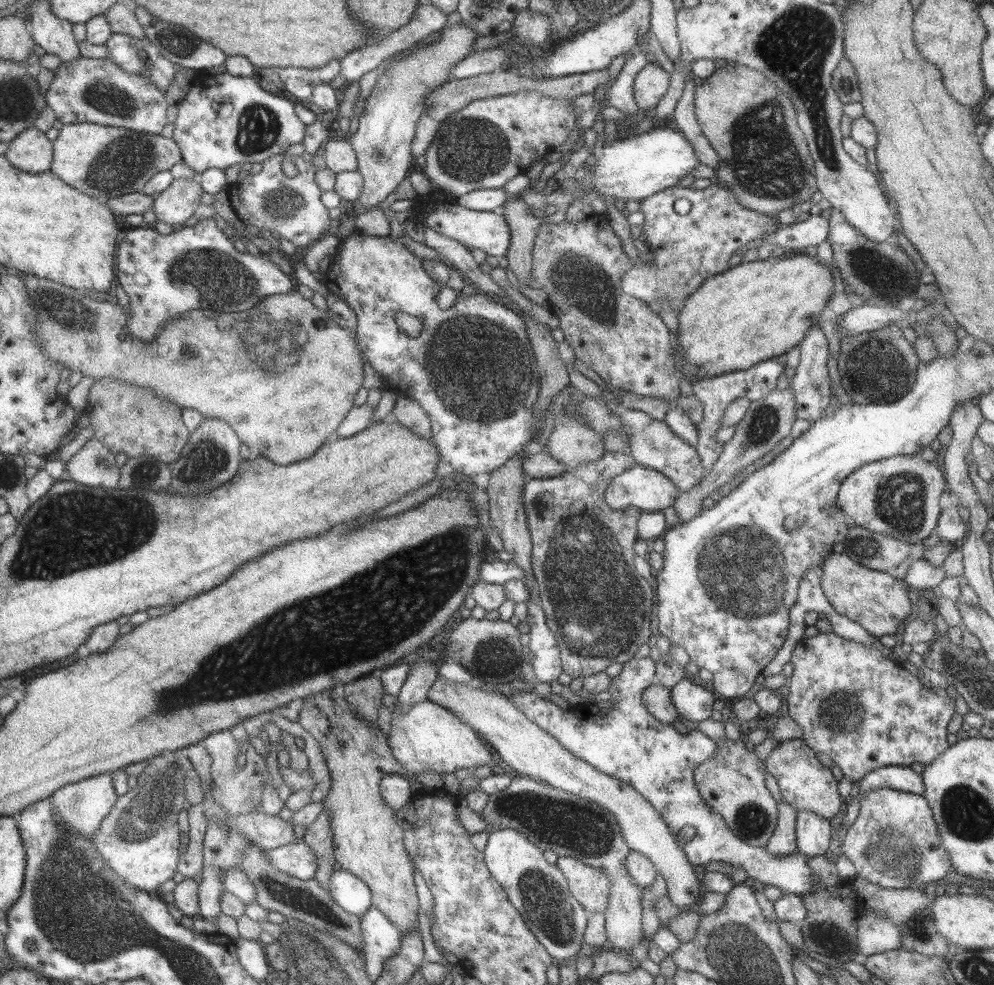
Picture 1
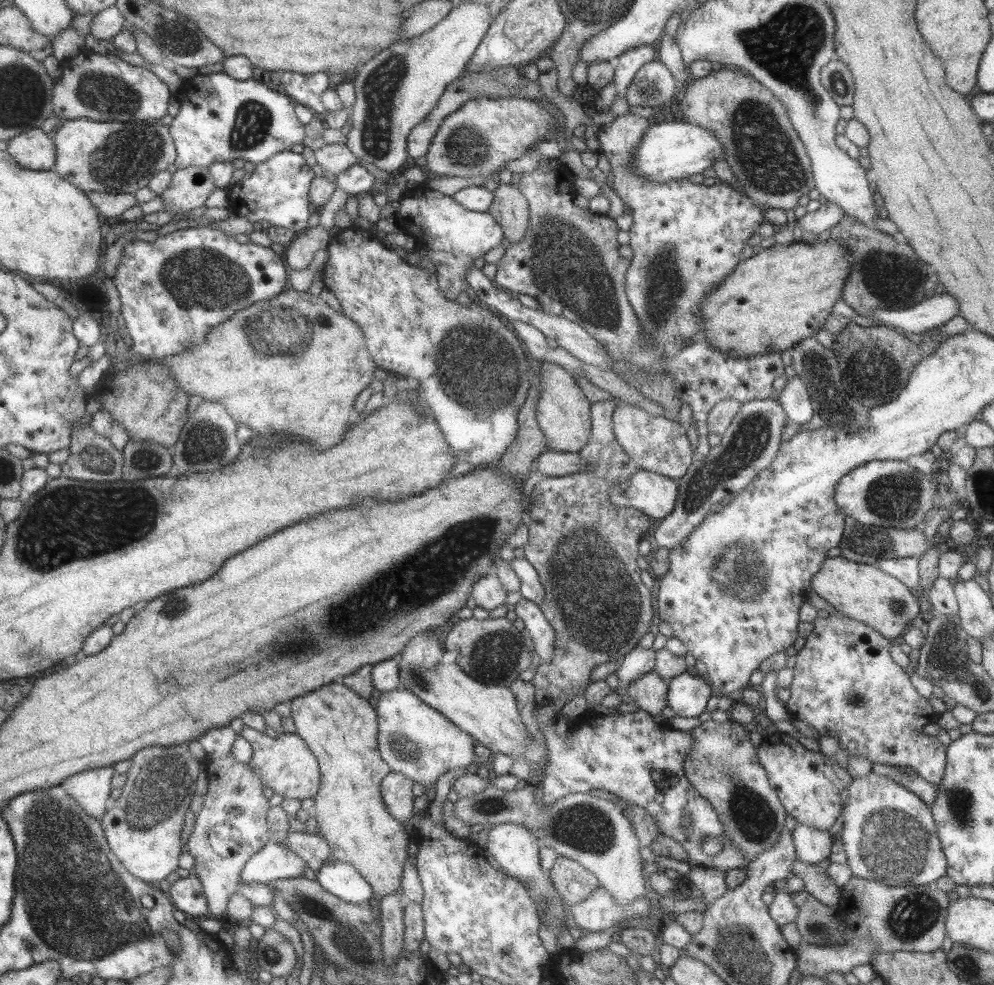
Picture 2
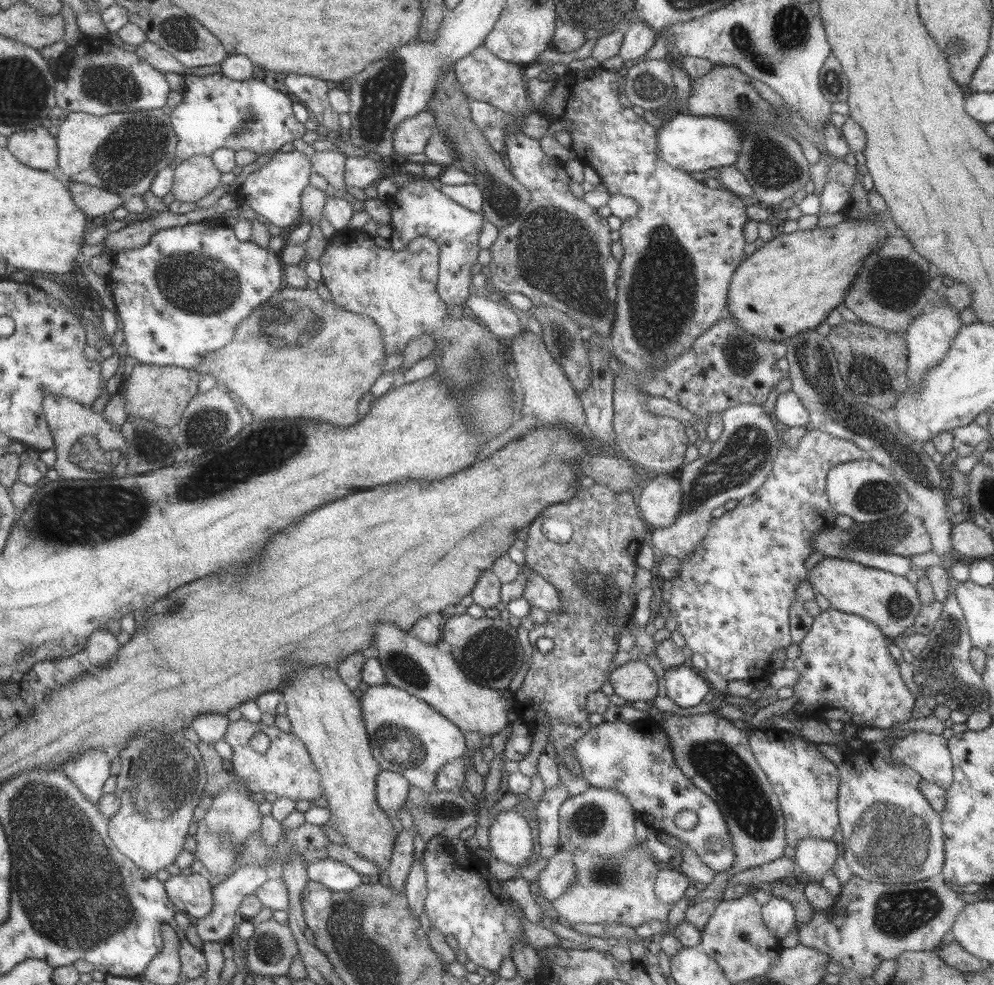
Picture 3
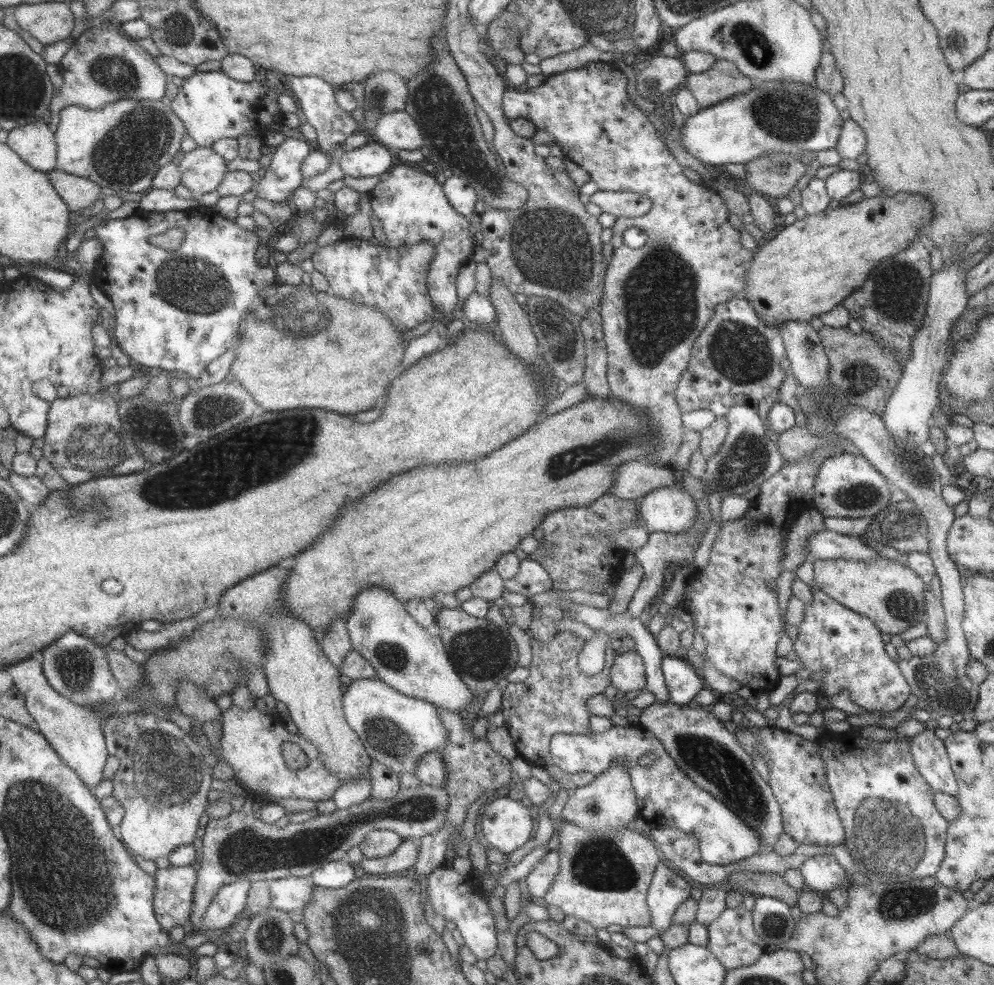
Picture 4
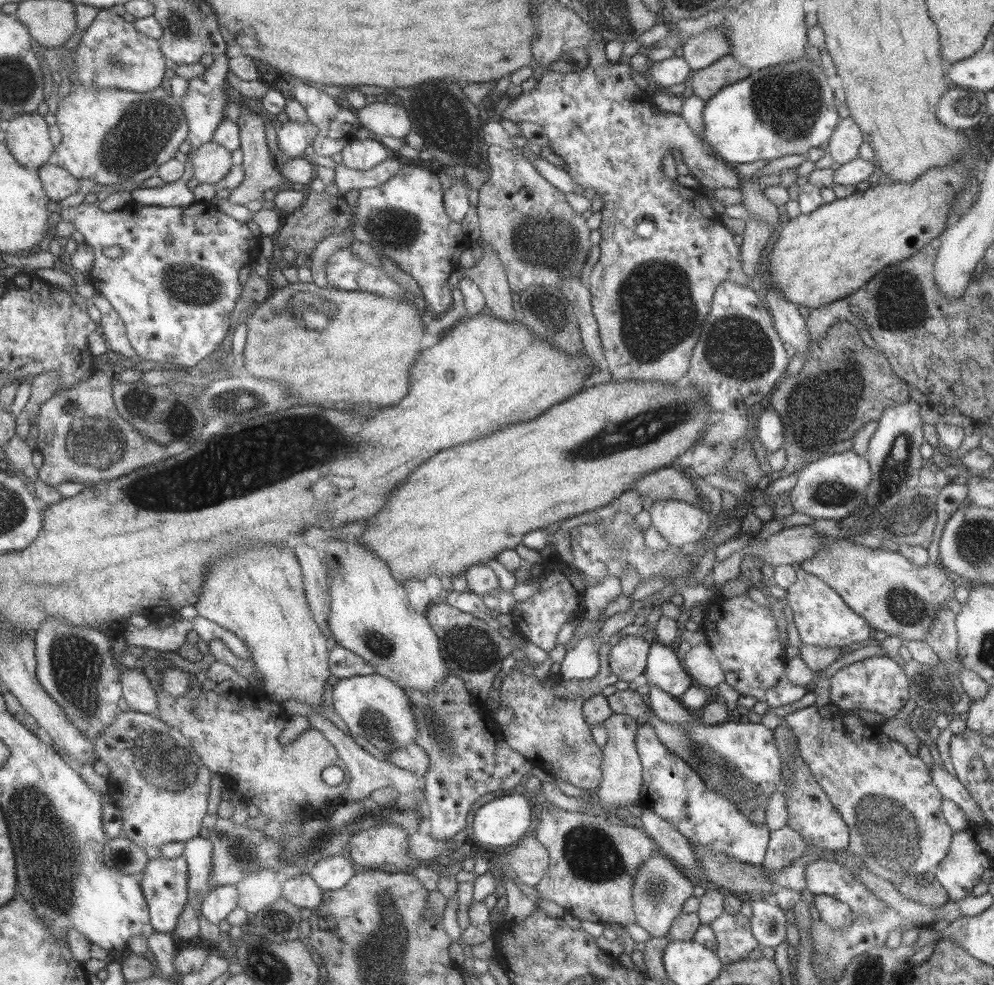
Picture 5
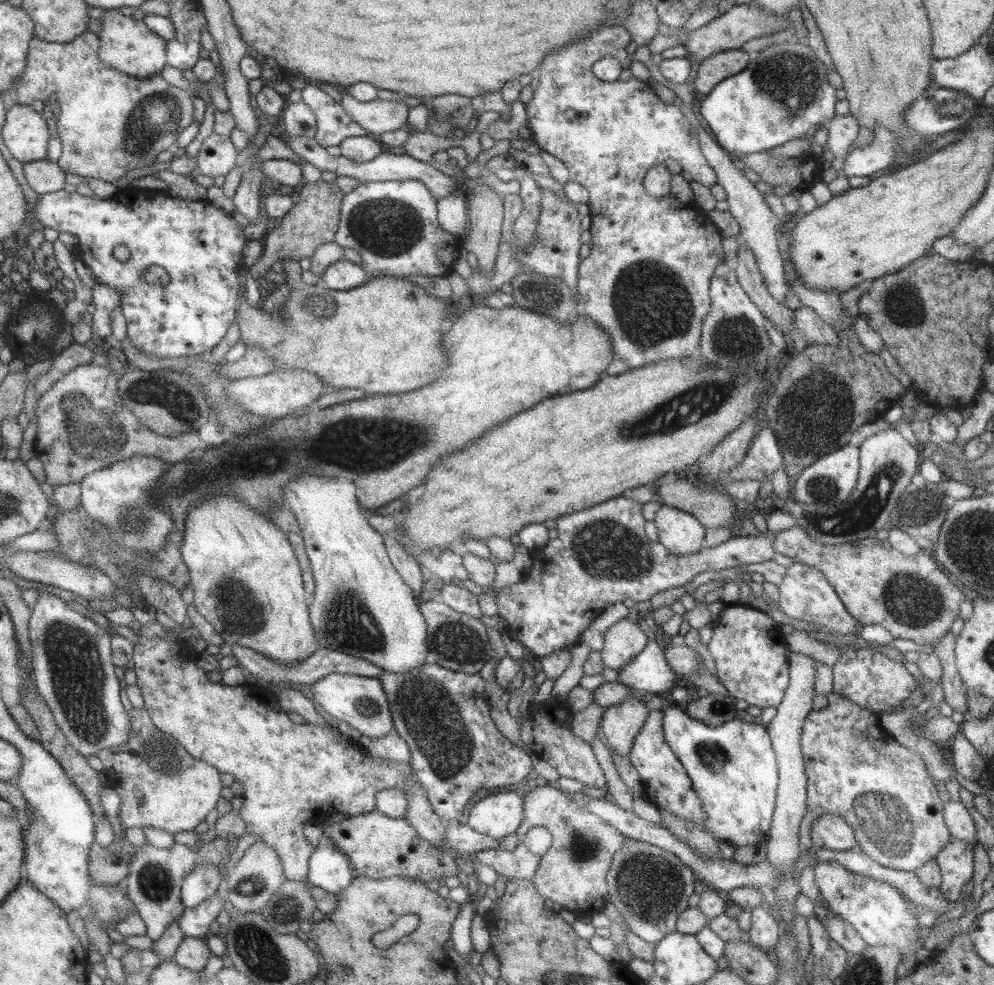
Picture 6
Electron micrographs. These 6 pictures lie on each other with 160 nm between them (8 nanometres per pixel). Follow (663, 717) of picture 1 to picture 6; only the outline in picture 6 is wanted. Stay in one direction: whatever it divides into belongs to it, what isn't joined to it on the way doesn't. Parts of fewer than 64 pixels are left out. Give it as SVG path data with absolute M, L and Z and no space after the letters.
M621 619L608 624L600 654L604 666L619 670L647 644L652 634L644 634L638 623Z

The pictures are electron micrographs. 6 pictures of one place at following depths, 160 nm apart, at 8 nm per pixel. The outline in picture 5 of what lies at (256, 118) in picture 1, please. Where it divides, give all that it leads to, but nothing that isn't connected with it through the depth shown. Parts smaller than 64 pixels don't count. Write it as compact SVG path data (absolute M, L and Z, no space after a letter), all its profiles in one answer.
M219 53L213 55L213 61L205 72L199 76L188 80L188 91L179 98L180 107L183 109L187 124L188 133L186 136L191 150L197 148L200 144L212 140L212 134L220 120L225 117L222 113L222 106L229 99L223 92L224 86L230 87L225 81L225 74L228 72L228 58L225 54Z

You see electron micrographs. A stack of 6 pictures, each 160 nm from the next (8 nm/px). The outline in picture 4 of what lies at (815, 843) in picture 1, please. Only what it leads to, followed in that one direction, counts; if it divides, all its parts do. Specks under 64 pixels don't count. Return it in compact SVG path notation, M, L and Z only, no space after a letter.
M817 854L803 861L799 870L807 889L811 891L826 894L846 884L843 868L831 854Z

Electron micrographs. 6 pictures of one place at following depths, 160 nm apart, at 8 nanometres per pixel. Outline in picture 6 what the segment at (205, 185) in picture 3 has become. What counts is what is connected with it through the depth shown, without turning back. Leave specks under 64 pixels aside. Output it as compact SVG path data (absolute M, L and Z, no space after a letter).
M211 133L198 150L197 170L205 176L225 176L234 167L237 155L228 136Z

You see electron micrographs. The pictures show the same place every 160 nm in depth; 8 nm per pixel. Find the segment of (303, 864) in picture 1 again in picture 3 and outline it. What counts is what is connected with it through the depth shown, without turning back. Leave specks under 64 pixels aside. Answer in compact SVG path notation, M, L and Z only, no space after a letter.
M249 865L231 873L225 880L212 887L212 907L201 918L195 919L197 936L205 942L229 941L233 939L234 928L239 921L238 908L245 896L254 894L256 888L271 878L271 873L266 868L257 865Z

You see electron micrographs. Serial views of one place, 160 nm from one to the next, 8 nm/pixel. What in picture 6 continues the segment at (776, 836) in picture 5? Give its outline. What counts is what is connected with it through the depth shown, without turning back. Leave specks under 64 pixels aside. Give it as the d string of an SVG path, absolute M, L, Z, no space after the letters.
M836 692L826 694L823 708L811 709L803 720L800 733L800 752L806 775L806 813L798 828L798 845L802 852L809 850L810 826L822 814L840 816L854 832L859 848L876 864L915 871L935 858L952 838L944 823L944 803L939 800L935 783L925 771L925 760L897 743L879 724L878 715L871 709L861 708Z

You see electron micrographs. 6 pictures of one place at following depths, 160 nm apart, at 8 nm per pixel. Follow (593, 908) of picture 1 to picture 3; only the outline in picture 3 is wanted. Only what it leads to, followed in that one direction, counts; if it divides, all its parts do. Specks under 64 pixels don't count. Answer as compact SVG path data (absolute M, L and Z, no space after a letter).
M559 848L555 855L547 859L545 868L538 875L538 879L535 882L537 885L537 896L542 897L545 903L548 903L556 899L562 892L565 892L565 889L573 882L573 878L575 878L573 856L568 850Z

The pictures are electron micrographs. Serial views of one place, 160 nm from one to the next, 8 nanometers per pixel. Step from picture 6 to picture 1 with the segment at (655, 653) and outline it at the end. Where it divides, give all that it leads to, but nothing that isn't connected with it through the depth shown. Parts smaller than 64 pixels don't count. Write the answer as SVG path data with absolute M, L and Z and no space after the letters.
M683 677L670 688L670 699L680 719L699 723L711 714L711 705L717 698L708 688Z

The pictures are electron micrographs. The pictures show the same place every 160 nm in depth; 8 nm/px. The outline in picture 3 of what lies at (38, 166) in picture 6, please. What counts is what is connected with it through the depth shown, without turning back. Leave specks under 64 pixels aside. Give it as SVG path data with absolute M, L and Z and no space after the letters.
M66 182L73 204L90 220L101 219L103 214L121 206L124 199L95 185Z

